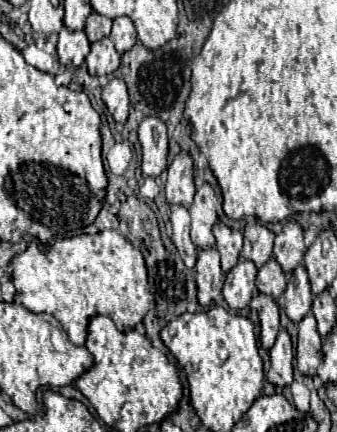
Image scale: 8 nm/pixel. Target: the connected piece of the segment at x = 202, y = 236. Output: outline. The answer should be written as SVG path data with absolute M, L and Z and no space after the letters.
M202 184L194 194L194 204L190 206L192 216L192 242L198 250L214 246L212 226L218 220L216 216L216 194L210 184Z

